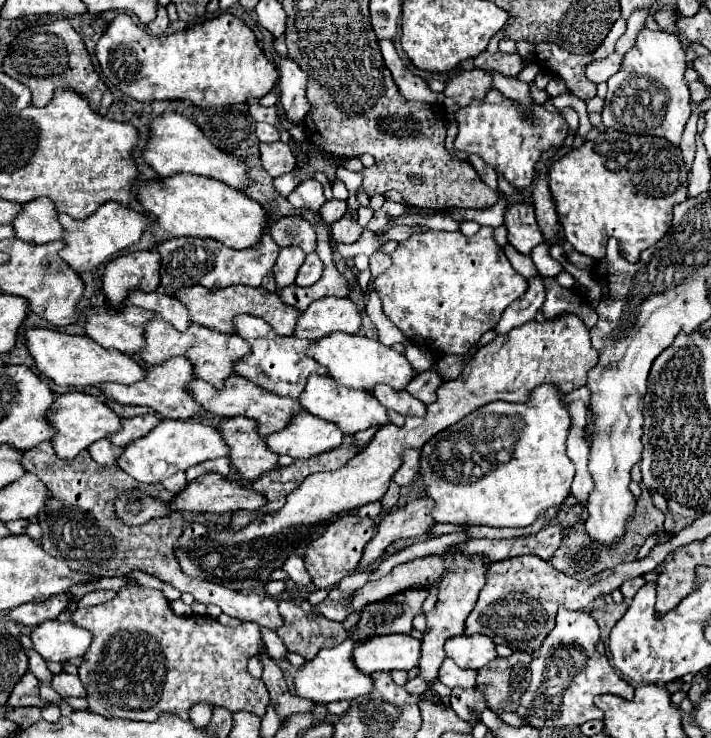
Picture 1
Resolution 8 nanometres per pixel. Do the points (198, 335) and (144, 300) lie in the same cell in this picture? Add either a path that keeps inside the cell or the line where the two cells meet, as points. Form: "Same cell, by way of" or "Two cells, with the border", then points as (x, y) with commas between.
Two cells, with the border (158, 317), (170, 323), (172, 328), (180, 332), (187, 331), (192, 322)

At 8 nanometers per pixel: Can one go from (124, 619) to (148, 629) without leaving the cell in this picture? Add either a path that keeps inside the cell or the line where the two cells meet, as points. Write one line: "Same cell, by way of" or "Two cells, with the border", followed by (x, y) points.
Same cell, by way of (136, 622)

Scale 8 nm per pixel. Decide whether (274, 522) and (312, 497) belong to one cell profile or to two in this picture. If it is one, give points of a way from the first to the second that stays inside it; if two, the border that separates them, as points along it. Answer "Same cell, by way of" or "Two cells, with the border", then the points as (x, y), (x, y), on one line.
Same cell, by way of (293, 509)

